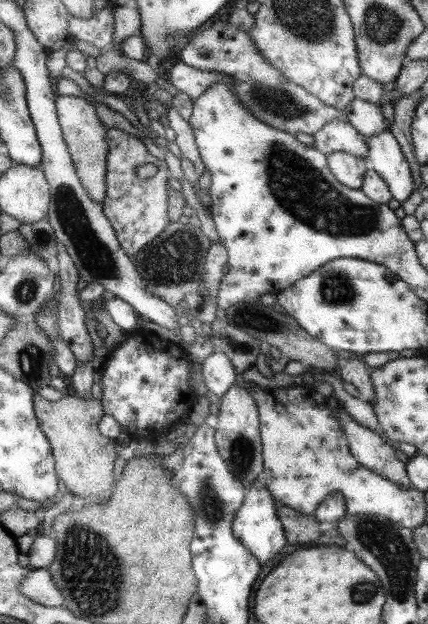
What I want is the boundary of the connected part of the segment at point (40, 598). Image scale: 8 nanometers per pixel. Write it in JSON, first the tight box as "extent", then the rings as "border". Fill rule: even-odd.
{"extent":[19,568,64,607],"border":[[[47,568],[30,569],[19,586],[20,592],[36,604],[47,607],[64,606],[64,596],[56,588]]]}

